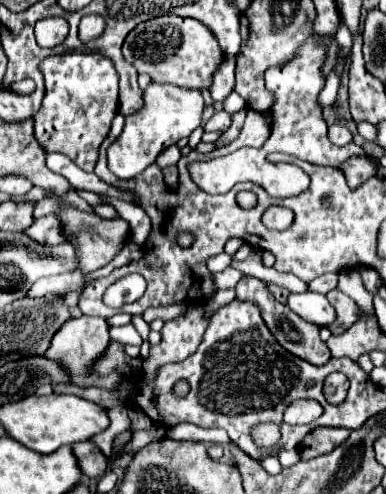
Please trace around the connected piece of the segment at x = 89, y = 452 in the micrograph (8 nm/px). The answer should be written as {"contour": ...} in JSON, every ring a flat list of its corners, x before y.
{"contour":[[78,442,72,446,76,460,80,462,80,470,84,470,86,478,98,478,104,474,108,458,92,444,92,442]]}

